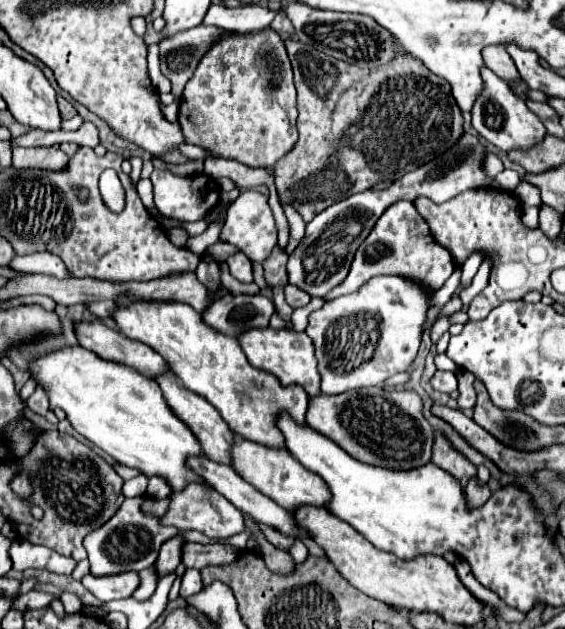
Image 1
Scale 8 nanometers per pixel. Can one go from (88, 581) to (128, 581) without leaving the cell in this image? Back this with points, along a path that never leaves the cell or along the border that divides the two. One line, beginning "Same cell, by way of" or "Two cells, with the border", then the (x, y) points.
Same cell, by way of (109, 582)

